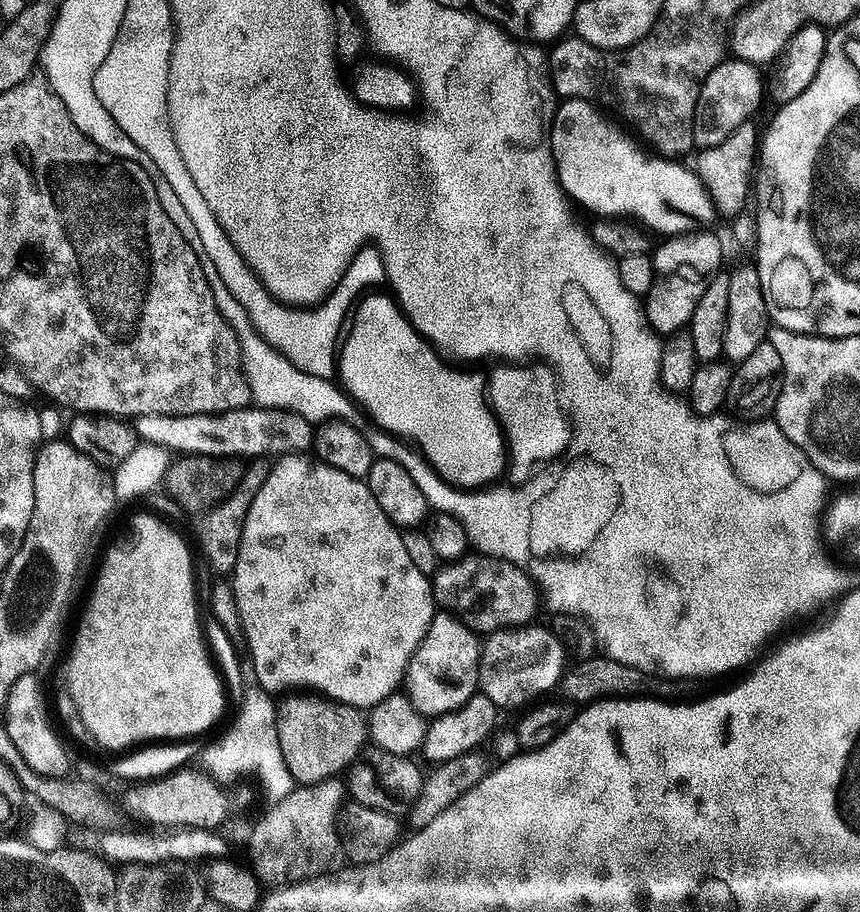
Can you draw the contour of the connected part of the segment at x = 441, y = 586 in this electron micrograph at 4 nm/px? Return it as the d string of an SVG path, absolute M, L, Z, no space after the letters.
M469 554L458 560L445 563L436 575L431 577L432 594L441 609L447 610L460 617L473 632L487 634L497 632L503 628L523 628L531 625L536 611L542 608L542 593L528 573L514 566L509 560L501 556L485 556L483 554Z

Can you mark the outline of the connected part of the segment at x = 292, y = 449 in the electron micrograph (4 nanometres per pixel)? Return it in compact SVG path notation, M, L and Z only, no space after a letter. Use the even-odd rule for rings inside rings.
M249 406L221 416L167 416L146 414L134 420L137 437L172 454L225 458L279 458L307 453L312 447L313 421L281 408Z

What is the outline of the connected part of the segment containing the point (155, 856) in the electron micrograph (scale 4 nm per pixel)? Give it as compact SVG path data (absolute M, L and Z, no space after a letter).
M169 828L167 830L144 830L148 832L96 832L92 836L93 853L99 854L103 859L116 866L129 864L167 864L169 862L193 862L192 860L204 860L203 862L216 862L228 852L228 844L216 830L207 828Z

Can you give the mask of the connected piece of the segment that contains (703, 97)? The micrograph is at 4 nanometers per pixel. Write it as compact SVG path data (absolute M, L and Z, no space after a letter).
M725 58L721 60L714 70L702 82L702 90L698 98L698 106L694 114L692 123L692 138L697 149L718 146L718 142L726 142L742 122L753 119L760 108L760 98L764 92L760 82L761 69L755 64L738 60L735 58Z

